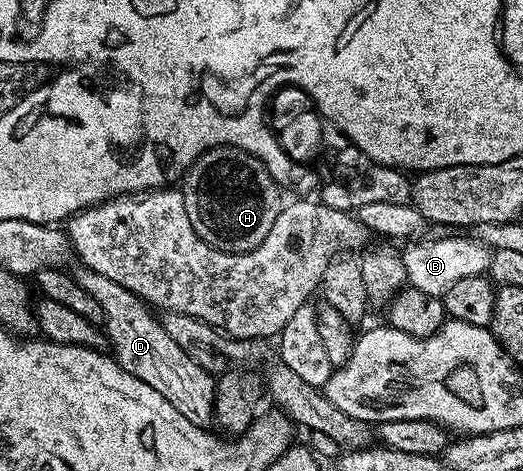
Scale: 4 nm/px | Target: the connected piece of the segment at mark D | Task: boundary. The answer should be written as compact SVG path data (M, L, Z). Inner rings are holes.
M76 268L73 278L97 301L104 312L106 340L112 349L113 359L128 375L141 379L143 385L151 388L162 400L173 403L177 411L191 425L207 427L215 416L216 378L206 373L197 362L189 359L181 347L170 338L162 322L151 318L152 310L133 291L125 291L121 283L113 283L105 275L97 275L92 269Z

